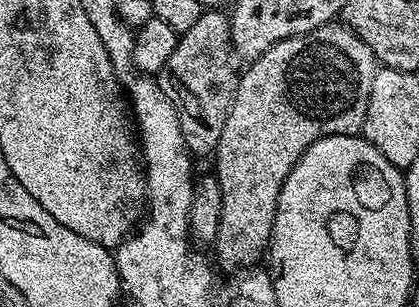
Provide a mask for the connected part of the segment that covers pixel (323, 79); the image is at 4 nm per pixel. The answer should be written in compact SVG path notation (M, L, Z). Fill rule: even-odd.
M332 23L322 25L319 29L314 29L311 33L298 33L296 37L290 37L284 41L279 41L257 58L250 62L251 65L247 70L242 70L241 76L238 78L235 86L235 95L231 98L231 109L227 113L227 117L221 122L223 129L217 136L217 144L213 154L215 160L215 168L213 174L219 180L221 189L221 217L219 229L216 231L213 249L215 253L227 265L251 265L247 267L255 267L259 260L264 260L265 254L269 249L271 240L271 232L275 226L275 212L277 211L277 203L281 195L281 187L285 183L285 179L293 171L295 164L301 159L301 155L306 149L317 140L318 137L325 137L328 133L344 132L348 135L355 135L360 132L365 123L365 115L369 107L369 91L373 87L373 79L375 78L375 70L377 62L375 53L367 44L359 37L354 30L343 23Z

